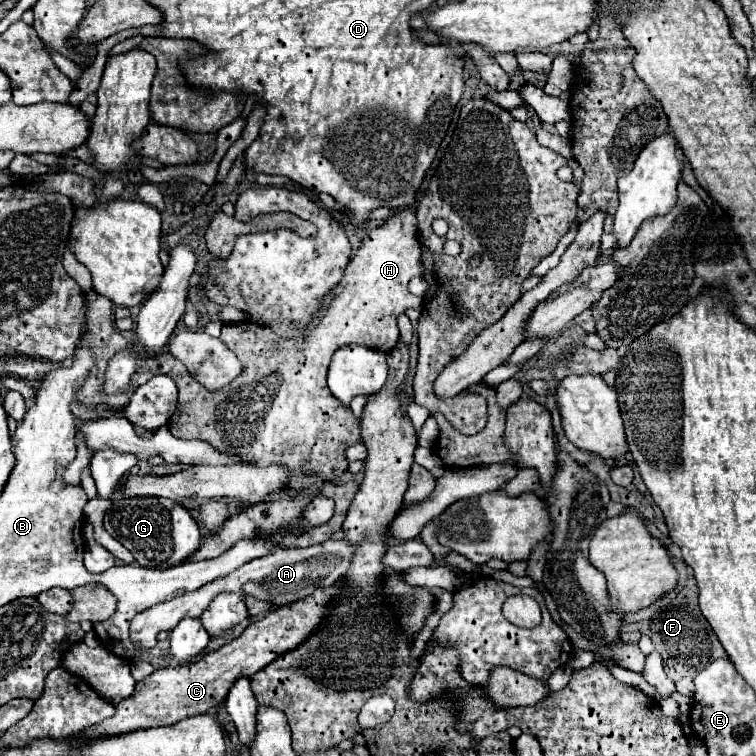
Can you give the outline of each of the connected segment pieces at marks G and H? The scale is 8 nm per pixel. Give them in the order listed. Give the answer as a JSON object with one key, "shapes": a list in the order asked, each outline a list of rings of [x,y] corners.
{"shapes":[[[[120,484],[120,494],[112,496],[112,506],[104,514],[104,528],[108,530],[110,536],[114,536],[122,546],[126,546],[132,552],[134,560],[140,566],[154,568],[154,570],[168,570],[172,566],[178,566],[178,564],[186,562],[200,548],[198,524],[182,504],[170,502],[166,498],[158,498],[158,496],[132,496],[132,498],[126,498],[122,494],[122,490],[124,490],[124,484]]],[[[400,210],[392,218],[388,218],[386,224],[380,228],[372,228],[368,236],[364,238],[360,250],[356,256],[348,262],[342,280],[336,284],[334,292],[324,298],[322,308],[312,318],[312,322],[302,330],[302,334],[292,338],[282,338],[274,334],[270,328],[260,328],[254,322],[238,322],[238,324],[226,324],[222,326],[220,340],[240,358],[244,372],[238,376],[230,386],[226,386],[220,392],[208,392],[204,386],[200,386],[184,368],[178,358],[174,358],[168,350],[162,354],[150,356],[134,374],[132,388],[126,394],[118,394],[116,398],[110,398],[108,402],[114,406],[128,404],[132,392],[142,384],[148,382],[154,374],[172,374],[172,378],[178,384],[178,410],[172,416],[168,428],[176,438],[200,438],[210,442],[212,446],[218,446],[218,450],[224,452],[236,452],[242,454],[242,458],[254,462],[256,466],[268,466],[268,464],[284,464],[288,470],[300,470],[306,474],[316,474],[322,480],[334,480],[342,476],[348,468],[344,450],[360,440],[360,422],[354,418],[350,408],[340,406],[340,402],[334,400],[330,390],[326,388],[326,372],[330,366],[330,358],[334,352],[346,344],[362,344],[370,346],[380,352],[390,352],[398,340],[398,316],[404,314],[408,308],[422,308],[424,300],[410,294],[408,282],[412,276],[422,274],[422,250],[420,242],[416,238],[416,214],[412,210]]]]}

